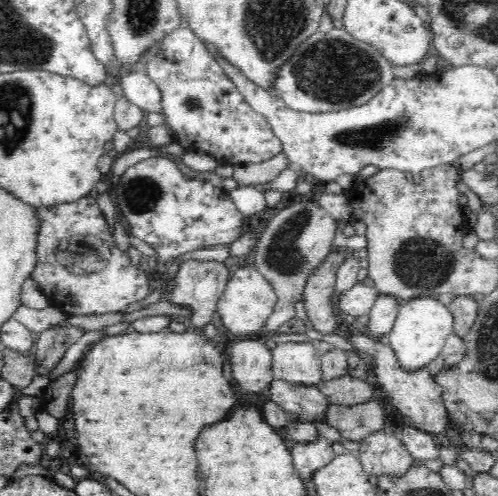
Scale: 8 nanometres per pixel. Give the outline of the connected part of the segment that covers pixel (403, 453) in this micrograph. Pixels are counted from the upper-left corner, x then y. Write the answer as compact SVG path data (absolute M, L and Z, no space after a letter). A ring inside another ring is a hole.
M380 430L368 433L364 438L360 440L357 459L360 461L362 470L367 475L377 475L380 473L399 475L405 471L405 468L408 465L413 464L412 456L403 447L395 435L395 432Z

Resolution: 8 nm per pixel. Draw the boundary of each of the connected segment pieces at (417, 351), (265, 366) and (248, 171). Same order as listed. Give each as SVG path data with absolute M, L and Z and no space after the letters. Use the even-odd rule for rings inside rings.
M420 294L416 298L403 301L388 332L389 343L402 367L418 369L421 364L428 364L436 358L441 352L446 337L453 332L453 322L452 311L437 297Z
M253 339L236 340L230 344L226 354L232 376L242 390L266 392L268 383L273 379L273 354L266 343Z
M281 151L262 162L244 162L232 165L232 178L240 184L256 184L275 179L284 168L291 167L286 154Z

